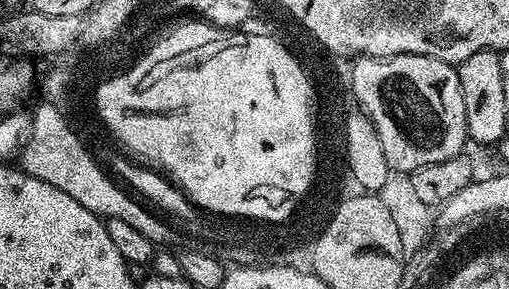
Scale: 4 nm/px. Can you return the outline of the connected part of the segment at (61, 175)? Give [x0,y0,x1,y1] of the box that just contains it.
[20,102,174,246]

